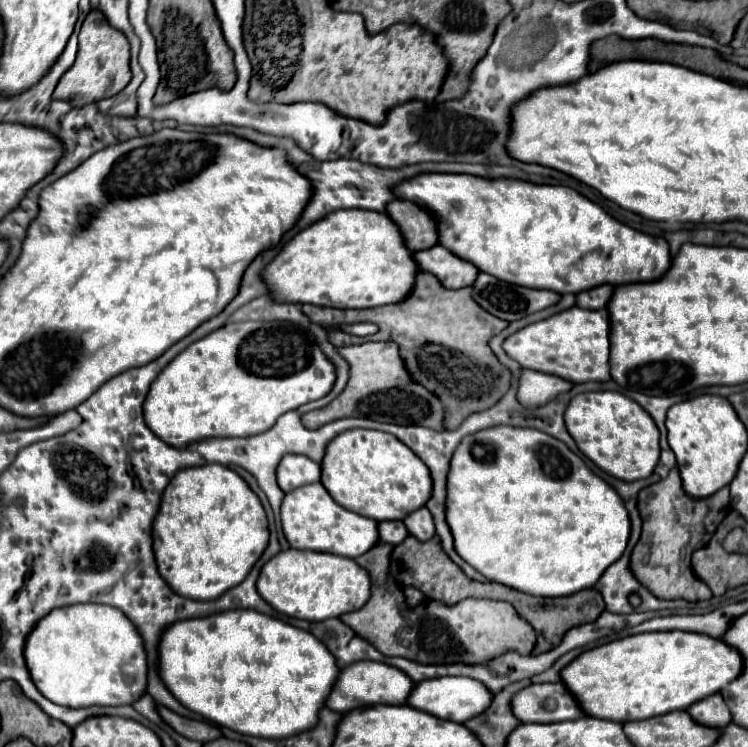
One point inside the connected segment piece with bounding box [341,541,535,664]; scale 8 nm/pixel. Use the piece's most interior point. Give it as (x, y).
(473, 631)

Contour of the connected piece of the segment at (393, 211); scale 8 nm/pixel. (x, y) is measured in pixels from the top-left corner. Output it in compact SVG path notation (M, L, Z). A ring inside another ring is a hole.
M393 200L387 204L387 214L399 224L405 242L413 252L427 250L437 244L437 222L421 206L409 200Z

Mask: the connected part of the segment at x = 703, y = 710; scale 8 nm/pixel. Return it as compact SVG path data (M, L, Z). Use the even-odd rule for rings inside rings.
M719 694L707 696L707 700L699 700L699 704L691 704L687 714L711 728L725 728L731 722L731 712Z

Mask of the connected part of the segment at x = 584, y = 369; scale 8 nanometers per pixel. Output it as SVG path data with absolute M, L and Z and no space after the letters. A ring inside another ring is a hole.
M573 306L547 320L535 322L517 334L509 336L503 344L505 352L523 368L543 374L555 374L567 382L607 382L609 374L609 310L583 310Z

